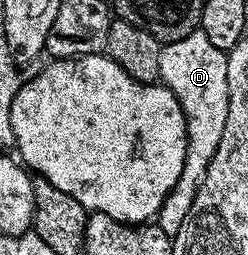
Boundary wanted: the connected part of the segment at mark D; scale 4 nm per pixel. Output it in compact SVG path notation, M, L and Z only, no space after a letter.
M201 31L184 35L184 39L163 44L160 55L160 81L167 89L173 91L184 111L188 139L184 155L184 171L180 171L176 187L172 187L172 191L164 199L156 218L158 228L173 239L192 207L192 199L196 199L200 183L208 171L208 163L212 163L212 155L216 155L220 147L220 138L224 135L224 123L228 123L230 88L226 53L220 47L215 47L208 40L208 35L204 35Z

